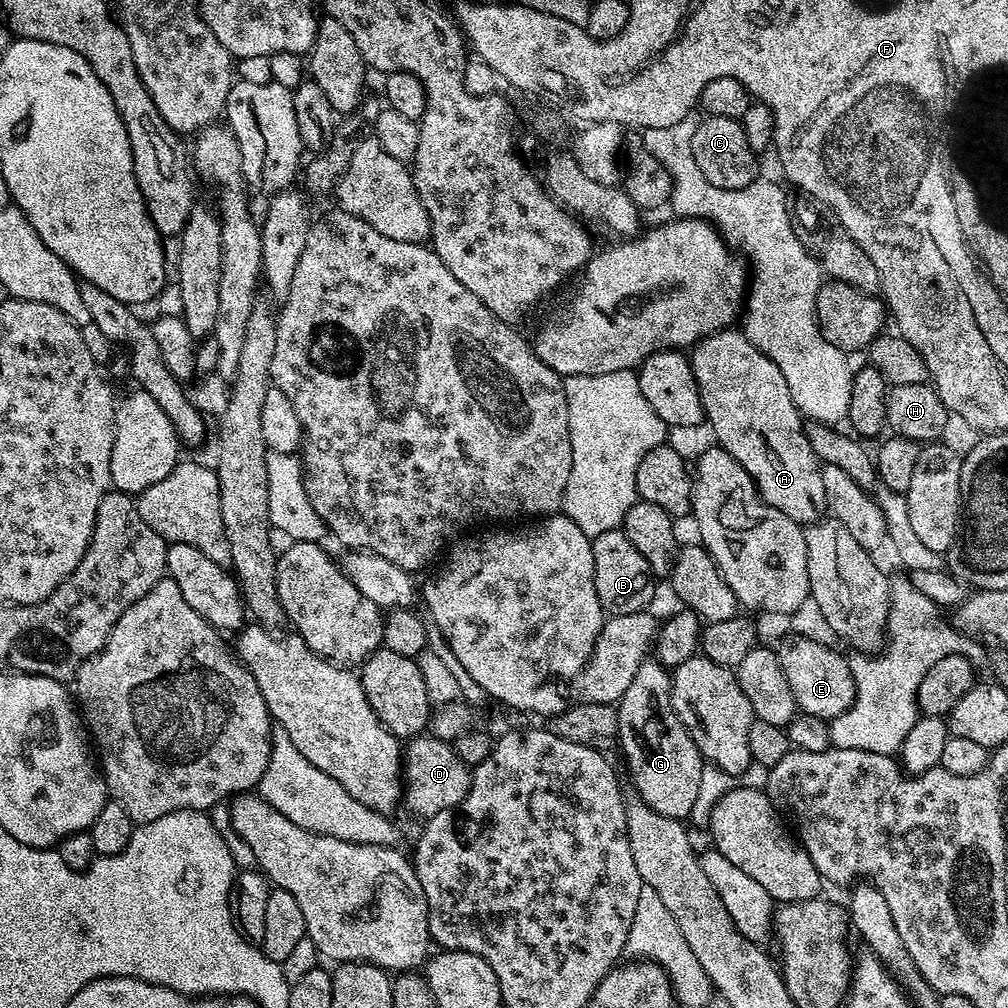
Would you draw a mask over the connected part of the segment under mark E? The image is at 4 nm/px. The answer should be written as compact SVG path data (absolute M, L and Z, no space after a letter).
M788 636L778 644L776 656L780 659L782 674L786 674L786 682L790 682L796 707L803 715L830 722L850 710L856 697L856 687L845 653L835 652L830 645L811 640L808 636Z

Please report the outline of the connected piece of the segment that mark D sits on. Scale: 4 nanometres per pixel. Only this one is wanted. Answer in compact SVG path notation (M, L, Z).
M421 734L411 737L403 749L402 779L406 785L406 804L412 807L414 815L427 818L459 806L472 788L472 768L458 758L455 747L449 741Z

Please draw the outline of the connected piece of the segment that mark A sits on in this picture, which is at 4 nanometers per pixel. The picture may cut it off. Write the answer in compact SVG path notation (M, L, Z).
M735 327L705 336L691 349L690 359L695 381L698 382L699 397L702 398L704 418L707 427L712 427L716 435L715 443L724 448L726 454L730 454L730 458L734 458L734 462L746 470L746 474L752 476L760 499L782 510L782 514L796 524L815 524L825 515L828 507L826 486L822 486L822 465L808 441L805 421L793 404L793 396L782 370L770 358L766 358L743 331Z

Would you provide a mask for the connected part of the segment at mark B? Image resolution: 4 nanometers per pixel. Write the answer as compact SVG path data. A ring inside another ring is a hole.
M615 528L606 534L598 534L592 540L594 554L594 586L605 613L621 616L645 611L649 607L652 595L656 592L657 581L654 579L650 566L634 545L630 538L620 529Z

